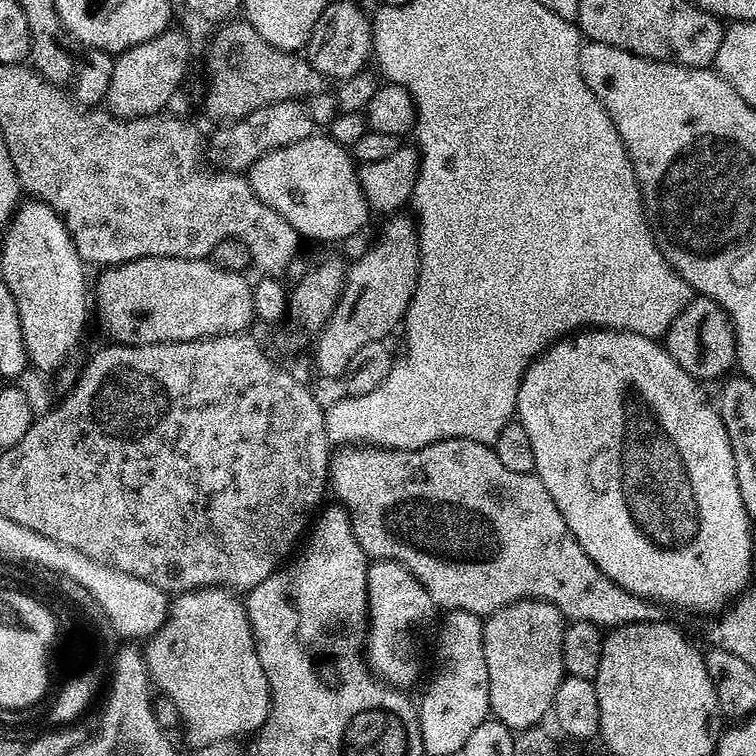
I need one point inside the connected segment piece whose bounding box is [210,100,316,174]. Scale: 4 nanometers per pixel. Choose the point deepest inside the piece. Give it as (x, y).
(238, 144)

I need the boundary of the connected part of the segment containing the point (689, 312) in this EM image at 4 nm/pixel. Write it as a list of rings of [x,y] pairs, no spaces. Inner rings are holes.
[[[702,295],[693,298],[682,310],[682,314],[674,318],[662,337],[662,343],[670,358],[674,358],[674,362],[678,362],[686,374],[701,382],[719,381],[727,377],[736,364],[736,335],[732,322],[718,302]]]

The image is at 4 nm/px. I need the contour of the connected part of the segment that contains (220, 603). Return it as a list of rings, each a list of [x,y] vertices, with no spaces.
[[[197,588],[194,592],[179,593],[171,601],[163,626],[147,641],[146,647],[142,655],[151,683],[155,687],[157,684],[176,707],[184,723],[184,736],[193,749],[232,742],[235,736],[251,737],[266,722],[270,707],[268,676],[262,670],[262,662],[258,662],[248,609],[237,593],[227,588]]]

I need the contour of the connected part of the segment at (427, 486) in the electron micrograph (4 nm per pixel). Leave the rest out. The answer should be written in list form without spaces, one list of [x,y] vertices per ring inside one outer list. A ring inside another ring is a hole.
[[[439,440],[433,444],[427,444],[421,448],[377,448],[375,446],[344,446],[340,452],[330,460],[330,488],[336,491],[339,503],[348,511],[348,517],[352,523],[354,538],[358,546],[362,546],[365,556],[372,560],[397,560],[402,566],[406,566],[422,582],[426,594],[430,594],[433,605],[437,609],[444,608],[448,612],[468,611],[479,618],[487,618],[491,612],[499,608],[505,608],[507,604],[513,604],[516,600],[545,600],[555,606],[561,616],[569,621],[581,620],[582,622],[594,622],[601,630],[620,628],[623,624],[659,624],[665,619],[665,609],[655,604],[653,600],[647,600],[641,596],[630,594],[622,590],[578,546],[574,534],[570,534],[570,526],[558,514],[558,506],[554,506],[554,498],[546,490],[546,486],[539,476],[528,473],[515,473],[506,470],[498,458],[495,447],[487,444],[479,444],[476,440]]]

